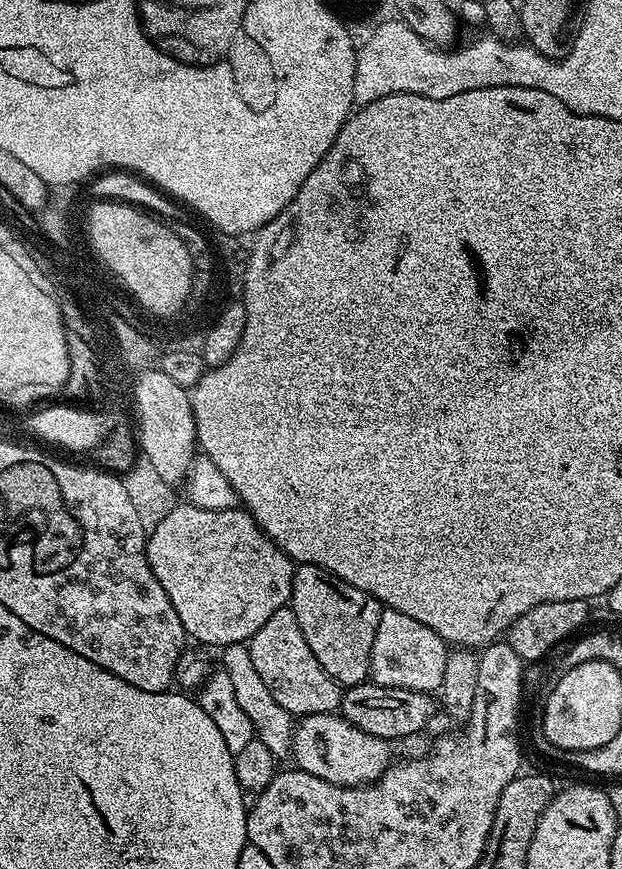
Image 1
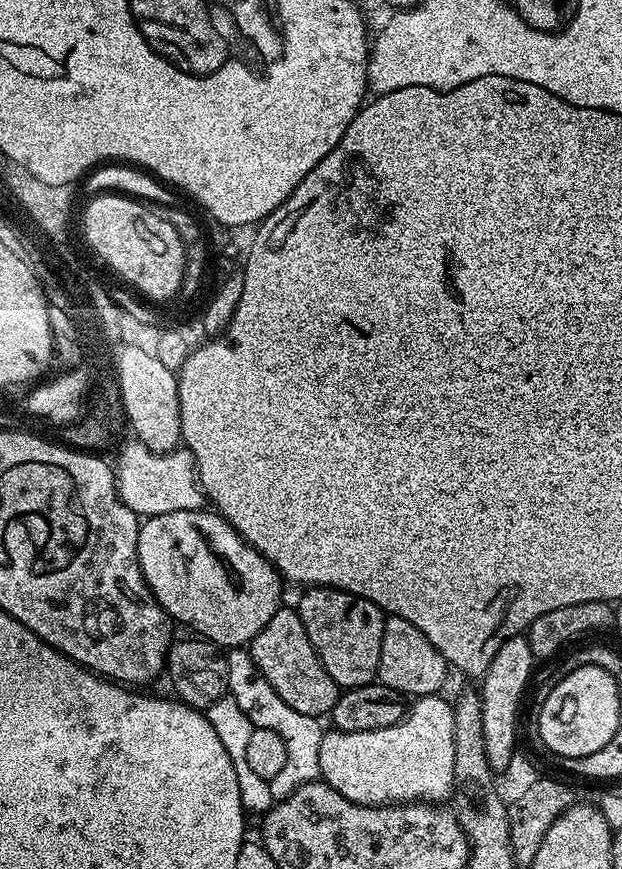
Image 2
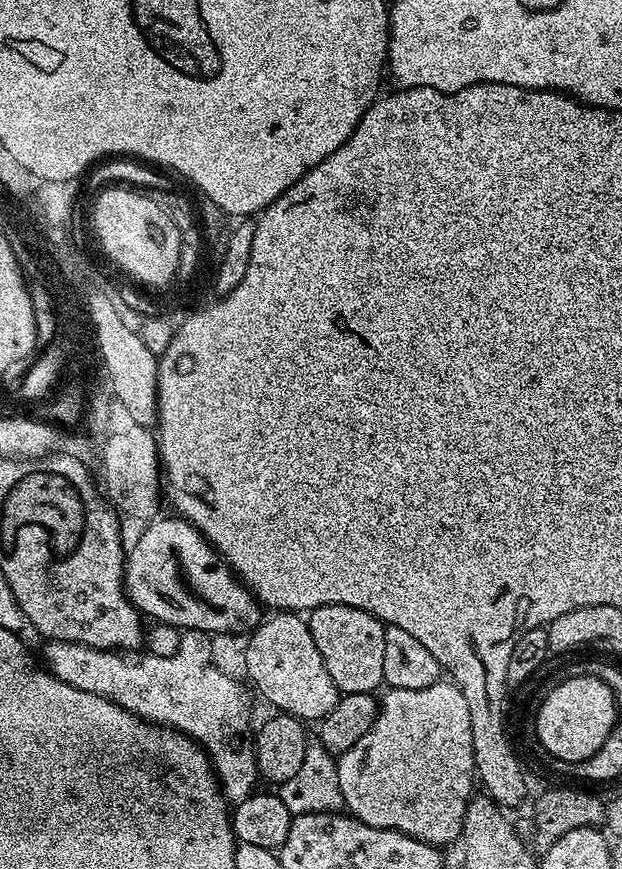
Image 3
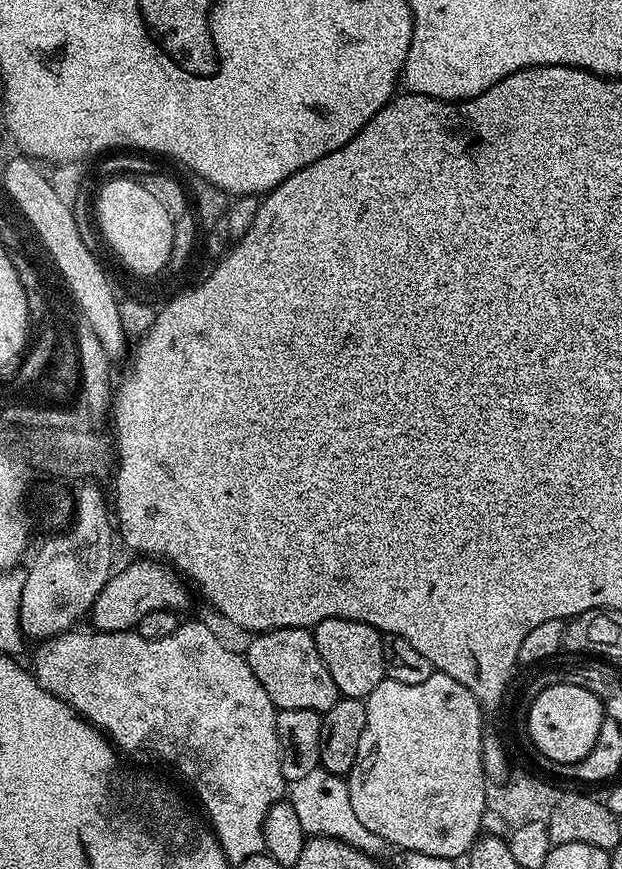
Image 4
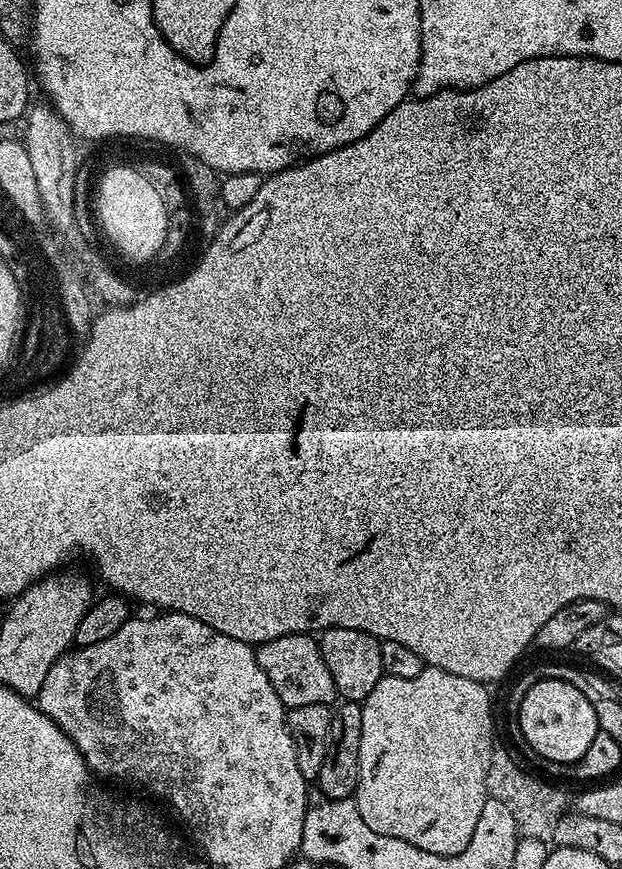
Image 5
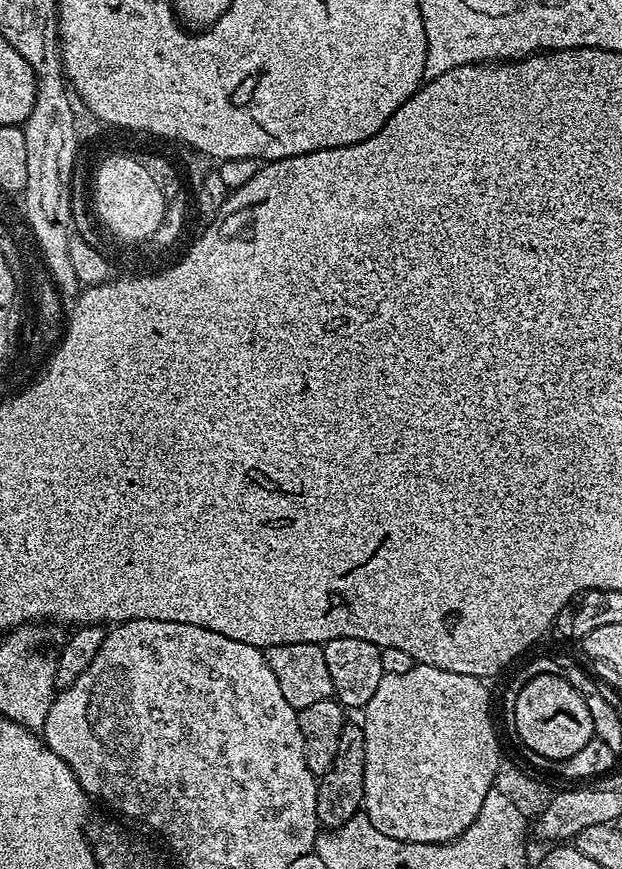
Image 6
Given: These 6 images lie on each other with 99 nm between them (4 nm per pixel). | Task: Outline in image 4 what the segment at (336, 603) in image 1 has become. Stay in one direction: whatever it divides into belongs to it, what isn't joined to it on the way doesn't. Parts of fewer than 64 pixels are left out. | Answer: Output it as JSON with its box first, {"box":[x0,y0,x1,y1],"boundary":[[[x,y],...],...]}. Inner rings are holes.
{"box":[311,618,386,700],"boundary":[[[326,618],[318,622],[311,633],[318,646],[318,654],[322,654],[322,662],[326,662],[326,670],[330,670],[330,678],[334,678],[334,686],[338,686],[341,697],[364,700],[374,690],[374,686],[378,686],[378,682],[386,679],[384,636],[374,626],[346,618]]]}

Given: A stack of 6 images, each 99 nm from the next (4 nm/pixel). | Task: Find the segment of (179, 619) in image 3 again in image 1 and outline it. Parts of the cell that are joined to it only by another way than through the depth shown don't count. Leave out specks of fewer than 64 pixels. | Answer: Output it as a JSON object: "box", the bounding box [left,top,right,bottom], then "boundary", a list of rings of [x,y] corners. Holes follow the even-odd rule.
{"box":[146,502,295,648],"boundary":[[[189,502],[177,503],[166,518],[147,533],[146,547],[154,578],[162,582],[162,590],[166,590],[174,610],[178,610],[185,633],[200,644],[220,644],[225,648],[245,643],[275,610],[291,601],[295,563],[265,535],[247,509],[235,507],[219,512]]]}

